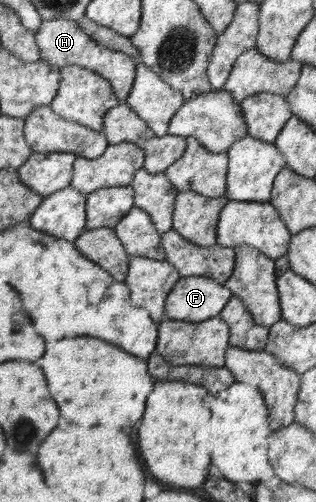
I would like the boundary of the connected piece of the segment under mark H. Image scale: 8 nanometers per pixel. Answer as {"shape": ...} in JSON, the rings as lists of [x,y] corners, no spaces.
{"shape":[[[48,20],[43,21],[42,26],[36,32],[37,42],[40,45],[42,58],[58,66],[61,70],[66,66],[78,65],[99,73],[111,84],[116,100],[124,103],[130,95],[135,83],[135,64],[137,60],[132,60],[125,56],[123,52],[114,51],[100,45],[90,33],[80,27],[76,20]]]}

